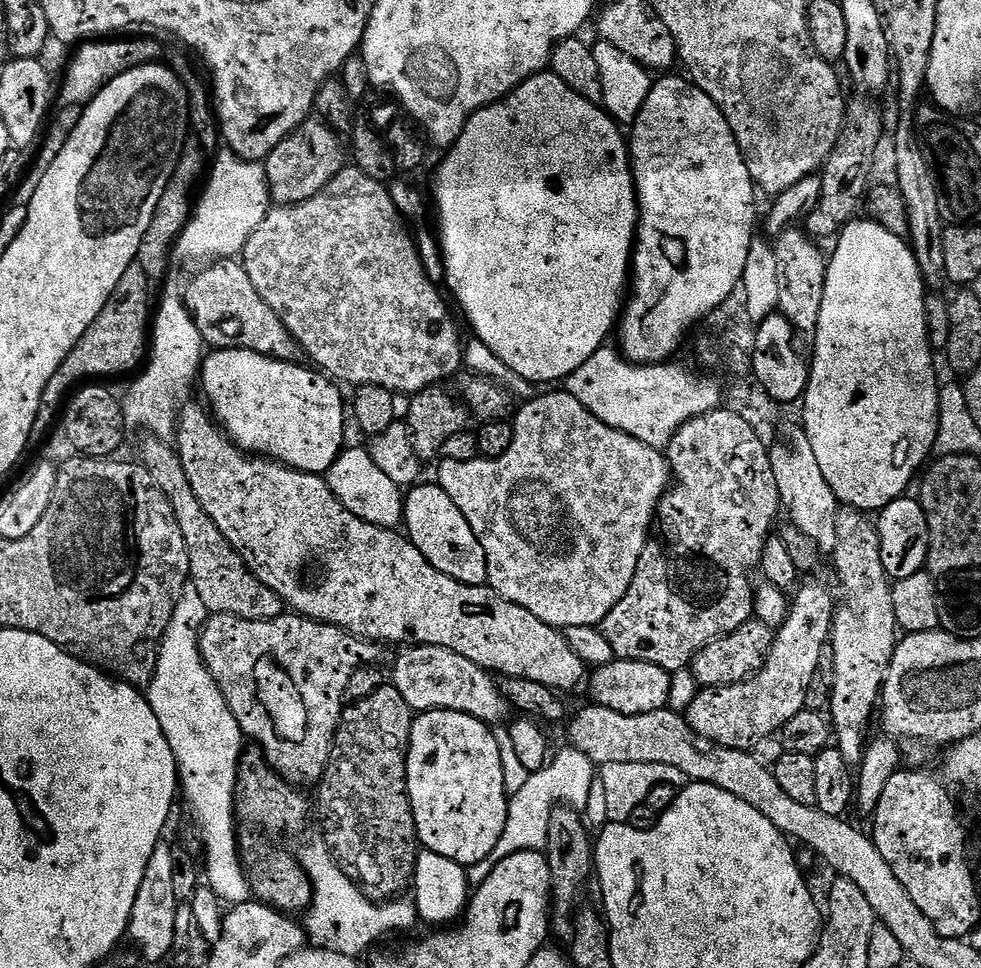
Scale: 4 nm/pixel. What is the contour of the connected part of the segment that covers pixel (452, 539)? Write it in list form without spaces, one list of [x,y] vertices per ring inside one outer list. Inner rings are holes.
[[[417,483],[404,496],[402,524],[405,529],[408,527],[408,539],[442,574],[470,586],[487,585],[486,550],[482,550],[482,542],[478,542],[474,530],[470,530],[470,522],[466,522],[462,510],[454,506],[450,494],[446,494],[439,483],[424,483]]]

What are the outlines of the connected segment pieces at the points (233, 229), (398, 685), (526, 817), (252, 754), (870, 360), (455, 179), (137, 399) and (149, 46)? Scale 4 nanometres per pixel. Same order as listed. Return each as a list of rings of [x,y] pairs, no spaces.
[[[227,150],[221,152],[216,165],[213,168],[211,165],[212,177],[199,200],[195,201],[190,220],[175,241],[174,252],[184,260],[219,262],[239,257],[250,234],[270,211],[268,179],[263,163],[244,160]]]
[[[422,644],[408,646],[396,660],[390,672],[390,684],[406,698],[413,713],[433,712],[434,710],[454,710],[462,714],[470,714],[489,726],[499,725],[509,719],[510,704],[501,685],[495,684],[493,677],[479,668],[470,658],[462,658],[462,654],[454,654],[449,648],[439,648]]]
[[[564,746],[560,753],[553,755],[542,770],[531,773],[526,786],[510,797],[508,802],[508,817],[506,830],[502,830],[502,838],[498,838],[498,846],[489,854],[487,860],[478,866],[481,877],[490,874],[502,858],[510,858],[510,854],[519,852],[544,852],[548,846],[548,831],[550,830],[550,814],[558,806],[567,806],[577,810],[594,800],[594,785],[598,780],[597,765],[592,763],[586,754],[577,748]]]
[[[256,746],[245,747],[240,756],[240,765],[236,771],[236,826],[238,829],[238,847],[240,862],[244,865],[244,875],[248,878],[251,895],[259,903],[268,904],[285,914],[307,913],[312,904],[312,880],[300,867],[295,851],[276,844],[283,836],[296,836],[308,820],[308,800],[301,789],[289,784],[264,757],[263,751]]]
[[[871,218],[853,219],[844,225],[835,237],[836,249],[828,260],[826,274],[826,290],[822,294],[822,310],[818,314],[818,326],[814,333],[816,345],[810,356],[808,385],[802,399],[804,416],[802,423],[806,434],[810,438],[810,446],[814,449],[814,458],[818,458],[818,467],[830,482],[830,490],[834,490],[837,501],[849,508],[856,508],[865,514],[879,513],[890,502],[901,499],[906,488],[917,479],[918,473],[925,467],[926,461],[933,455],[932,447],[935,444],[935,435],[939,426],[939,394],[941,385],[936,384],[936,368],[932,365],[933,345],[929,341],[927,310],[924,305],[926,285],[920,273],[915,254],[912,252],[909,241],[903,236],[890,234],[886,226]]]
[[[550,70],[537,72],[536,75],[524,80],[513,90],[509,96],[505,96],[503,100],[496,101],[495,104],[488,104],[484,108],[479,108],[466,122],[466,126],[462,130],[462,134],[458,137],[455,144],[447,149],[444,161],[440,164],[440,169],[436,172],[436,208],[440,211],[440,248],[436,245],[436,240],[432,236],[424,236],[418,240],[418,255],[420,264],[424,267],[424,272],[428,275],[428,279],[433,282],[439,282],[443,278],[448,283],[448,288],[452,291],[454,299],[460,303],[460,308],[464,311],[466,319],[472,323],[475,339],[481,340],[486,346],[490,346],[490,350],[503,364],[510,370],[514,370],[514,374],[518,374],[531,382],[533,385],[548,384],[551,380],[567,381],[568,376],[574,370],[578,370],[578,366],[582,366],[582,362],[586,362],[599,349],[605,347],[608,335],[613,335],[614,329],[618,324],[618,313],[622,308],[622,301],[626,296],[626,285],[630,280],[630,265],[632,263],[632,250],[636,243],[636,226],[640,223],[640,205],[636,202],[636,181],[632,179],[632,161],[630,159],[630,144],[622,133],[621,125],[608,115],[607,111],[601,105],[590,102],[586,98],[582,98],[582,94],[578,94],[574,90],[570,90],[570,86],[566,86],[566,82],[562,82],[562,78],[558,78]]]
[[[166,293],[160,304],[160,313],[157,316],[155,313],[154,323],[150,328],[150,351],[146,356],[146,367],[135,377],[137,380],[133,382],[128,397],[122,400],[123,423],[128,428],[141,428],[141,433],[144,434],[171,437],[178,413],[189,399],[188,391],[192,384],[194,388],[197,383],[205,352],[205,342],[200,337],[200,331],[193,322],[181,293]]]
[[[100,38],[95,42],[84,42],[67,61],[62,72],[64,81],[58,84],[60,108],[78,106],[84,108],[105,88],[110,80],[131,68],[137,68],[164,56],[165,45],[156,40],[120,40],[124,38]]]

